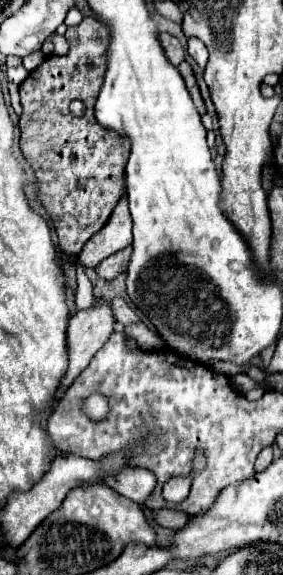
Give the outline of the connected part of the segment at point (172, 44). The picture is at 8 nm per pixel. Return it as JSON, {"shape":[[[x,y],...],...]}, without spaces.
{"shape":[[[160,34],[160,40],[162,40],[162,48],[164,48],[166,54],[168,54],[168,60],[170,60],[174,66],[178,66],[178,64],[184,60],[184,48],[182,48],[182,44],[178,42],[178,38],[172,36],[172,34]]]}

